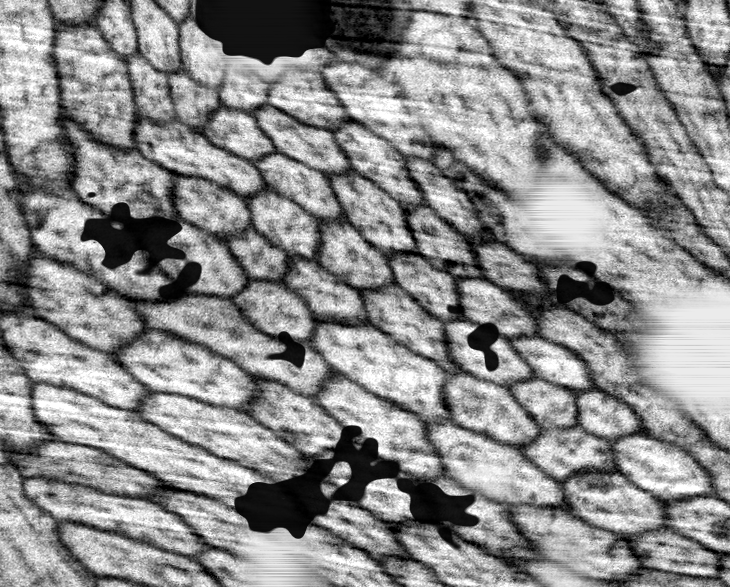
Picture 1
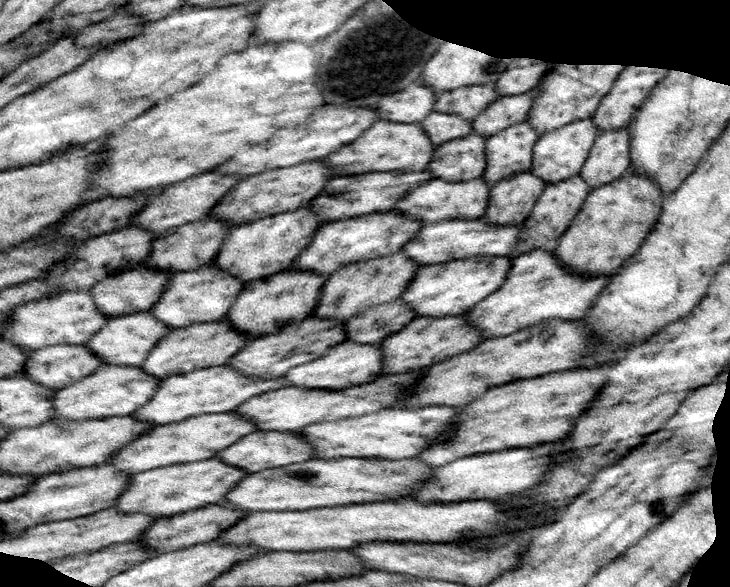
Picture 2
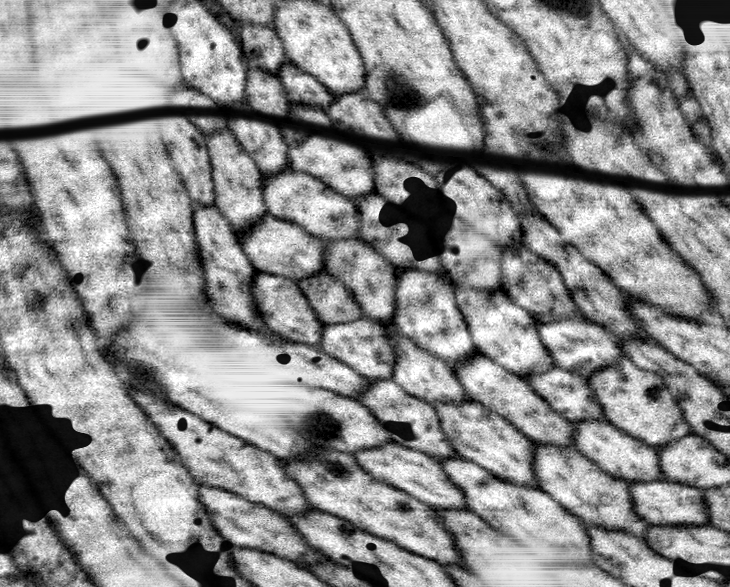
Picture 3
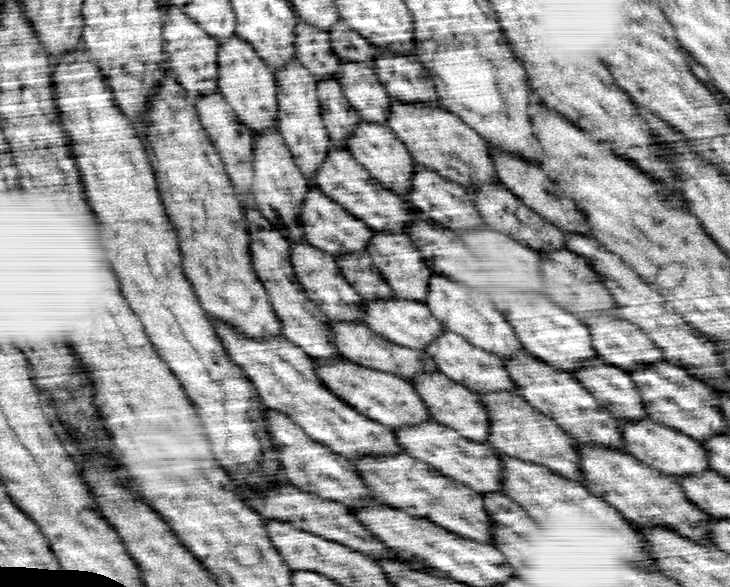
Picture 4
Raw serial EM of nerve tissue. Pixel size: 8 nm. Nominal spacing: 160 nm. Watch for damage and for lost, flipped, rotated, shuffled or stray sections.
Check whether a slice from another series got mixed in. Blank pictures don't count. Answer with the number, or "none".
none

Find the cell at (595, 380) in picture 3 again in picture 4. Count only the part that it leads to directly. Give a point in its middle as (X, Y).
(675, 399)

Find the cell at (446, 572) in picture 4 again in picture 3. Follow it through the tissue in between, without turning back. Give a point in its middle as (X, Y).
(424, 582)

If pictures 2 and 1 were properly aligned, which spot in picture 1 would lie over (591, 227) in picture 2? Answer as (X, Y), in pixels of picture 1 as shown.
(126, 125)

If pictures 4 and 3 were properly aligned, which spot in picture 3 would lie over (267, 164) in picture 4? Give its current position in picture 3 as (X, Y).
(238, 202)

